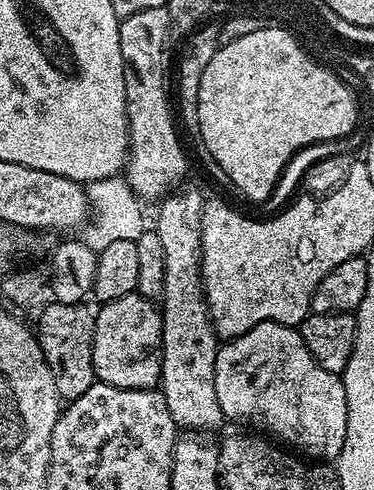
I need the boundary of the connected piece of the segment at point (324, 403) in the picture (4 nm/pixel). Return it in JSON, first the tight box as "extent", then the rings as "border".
{"extent":[215,321,347,463],"border":[[[268,321],[251,327],[251,331],[243,335],[226,340],[218,348],[215,359],[215,395],[219,395],[221,415],[226,422],[238,421],[241,424],[238,426],[260,431],[306,458],[333,463],[339,451],[343,451],[343,439],[347,439],[345,382],[338,374],[319,367],[294,326]]]}

